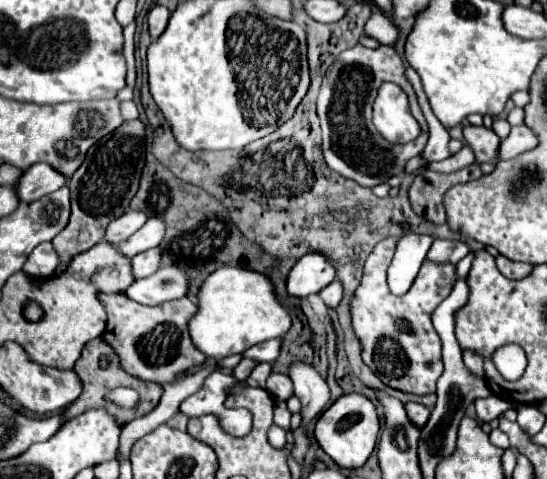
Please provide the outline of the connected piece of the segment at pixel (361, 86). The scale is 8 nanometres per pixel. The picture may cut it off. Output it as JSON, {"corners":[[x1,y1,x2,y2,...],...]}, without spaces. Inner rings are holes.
{"corners":[[355,45,343,51,335,63,329,67,329,75,323,77,321,91,317,97,317,115,321,119,323,129,323,155,327,165,343,177,357,181,363,187,375,187,393,175,403,175,405,165,411,157,419,155,429,139,429,129,421,107,417,103,417,95,411,83,405,77,405,65,399,53,393,47,379,45,377,49,367,49,363,45],[383,81,391,81,403,87,413,105,413,117,421,125,421,135,415,141,405,145,389,143,379,135,371,121,371,109,377,95,377,89]]}

